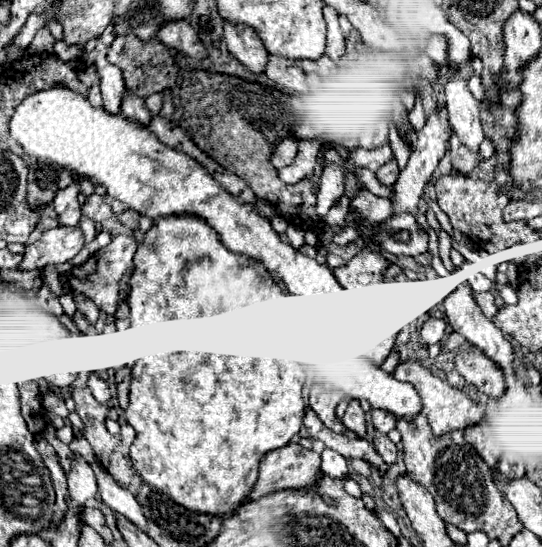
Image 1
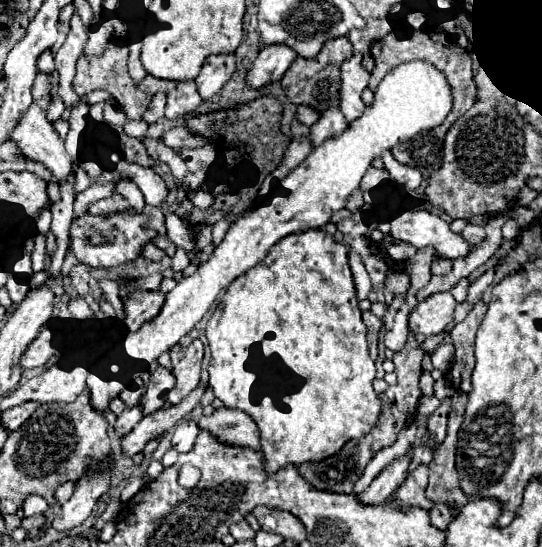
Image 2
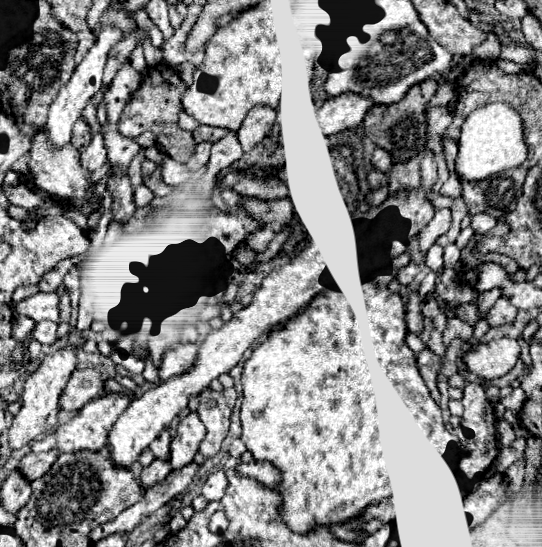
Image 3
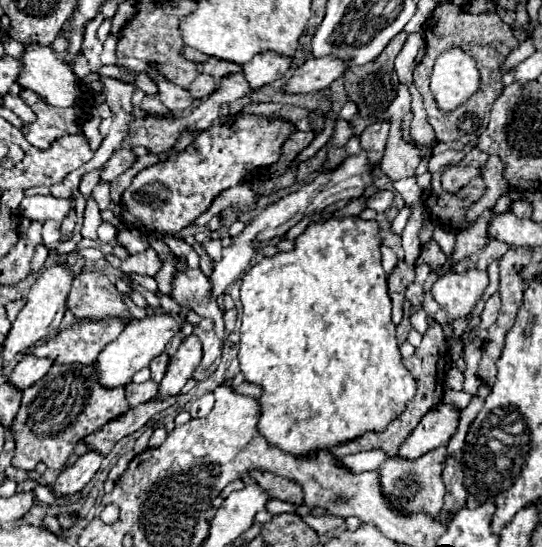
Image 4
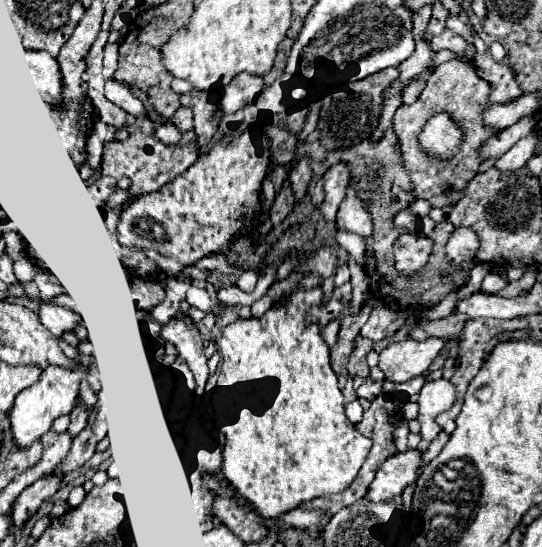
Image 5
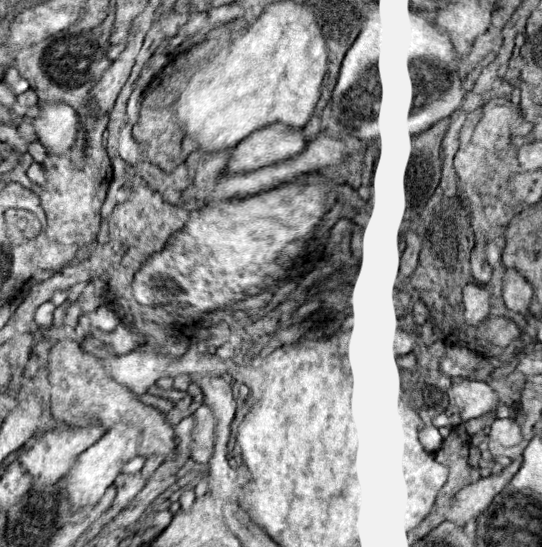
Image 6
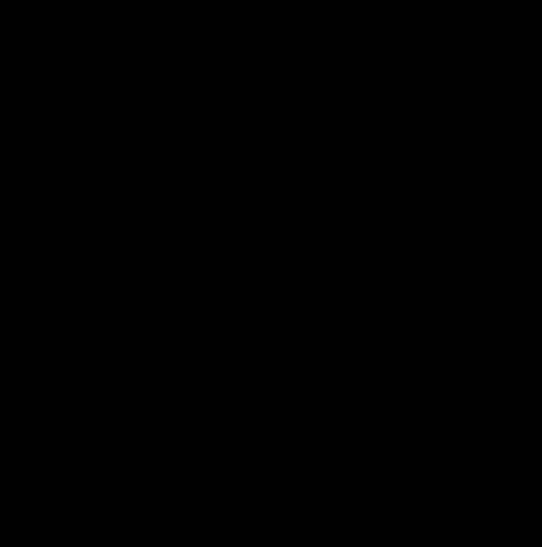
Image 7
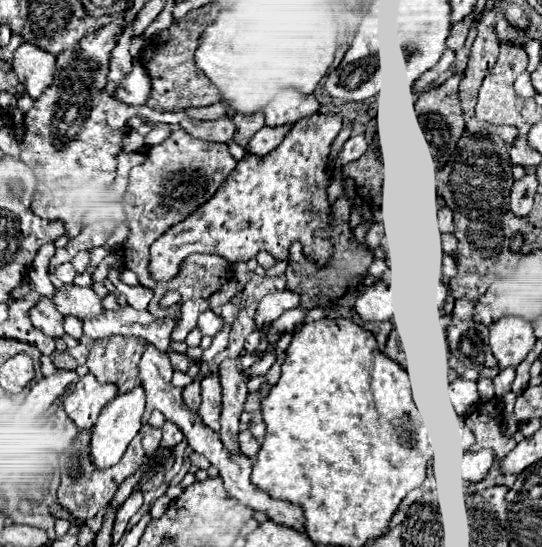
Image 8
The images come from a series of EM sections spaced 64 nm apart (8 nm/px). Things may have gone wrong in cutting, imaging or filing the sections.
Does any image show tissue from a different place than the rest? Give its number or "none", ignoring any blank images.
none

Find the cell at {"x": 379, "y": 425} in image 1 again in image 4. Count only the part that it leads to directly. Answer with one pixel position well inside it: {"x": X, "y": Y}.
{"x": 159, "y": 366}

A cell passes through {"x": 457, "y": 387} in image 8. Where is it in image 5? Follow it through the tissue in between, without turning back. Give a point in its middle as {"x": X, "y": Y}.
{"x": 354, "y": 411}

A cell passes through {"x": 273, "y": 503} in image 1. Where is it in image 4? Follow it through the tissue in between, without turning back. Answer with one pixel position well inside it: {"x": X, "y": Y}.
{"x": 162, "y": 496}

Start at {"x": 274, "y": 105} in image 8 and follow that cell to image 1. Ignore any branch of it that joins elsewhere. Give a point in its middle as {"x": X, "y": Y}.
{"x": 244, "y": 44}

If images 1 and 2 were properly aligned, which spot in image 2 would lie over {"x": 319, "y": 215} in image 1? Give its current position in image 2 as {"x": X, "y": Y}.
{"x": 175, "y": 233}

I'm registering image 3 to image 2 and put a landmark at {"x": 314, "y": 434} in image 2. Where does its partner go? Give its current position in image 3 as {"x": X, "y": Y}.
{"x": 341, "y": 486}

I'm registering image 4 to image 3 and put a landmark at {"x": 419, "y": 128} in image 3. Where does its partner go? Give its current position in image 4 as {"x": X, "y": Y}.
{"x": 392, "y": 77}

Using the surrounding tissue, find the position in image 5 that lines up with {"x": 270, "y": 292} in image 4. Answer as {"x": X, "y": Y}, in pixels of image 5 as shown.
{"x": 247, "y": 348}

